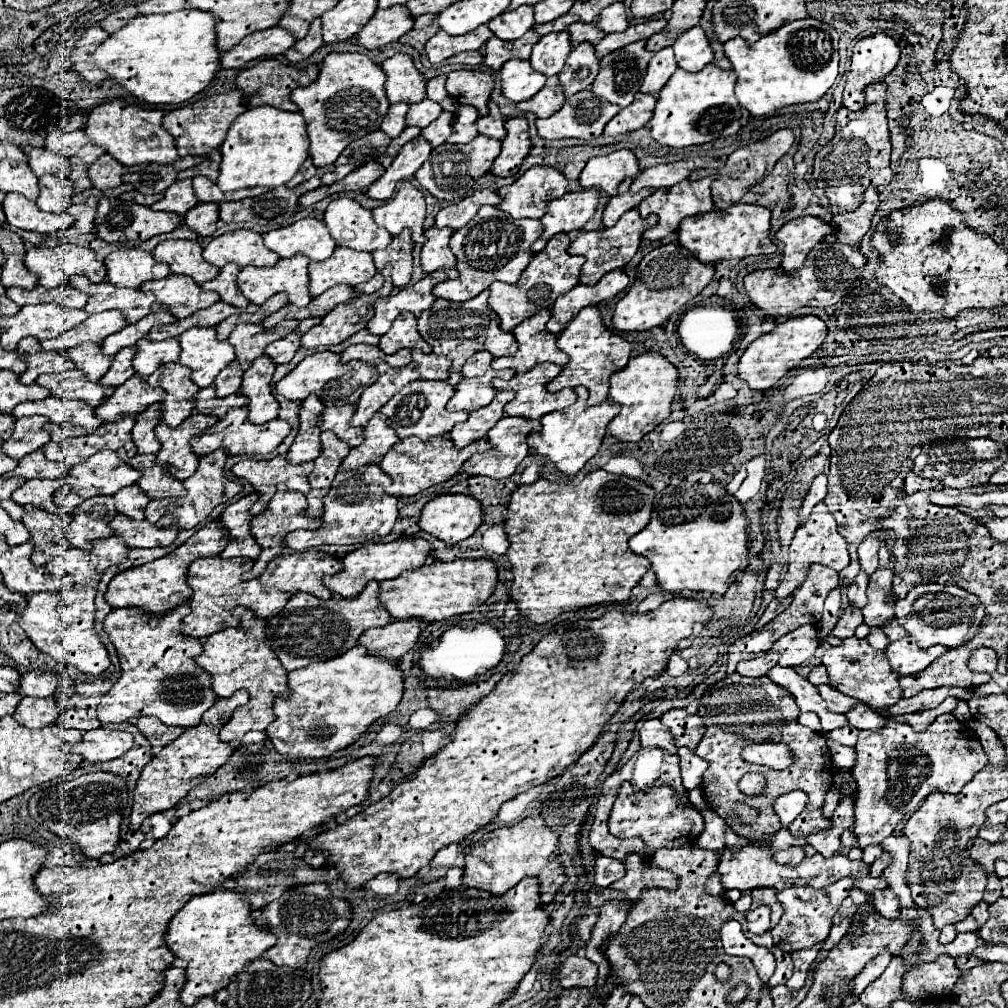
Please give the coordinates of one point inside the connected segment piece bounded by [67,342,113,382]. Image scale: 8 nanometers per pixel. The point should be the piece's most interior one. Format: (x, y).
(89, 357)

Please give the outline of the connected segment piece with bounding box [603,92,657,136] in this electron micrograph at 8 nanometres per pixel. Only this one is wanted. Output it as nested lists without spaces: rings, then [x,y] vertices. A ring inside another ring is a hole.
[[[637,92],[635,100],[623,108],[607,126],[605,126],[605,136],[617,136],[617,134],[625,134],[625,132],[633,132],[643,128],[655,110],[655,102],[657,98],[653,94],[643,94]]]

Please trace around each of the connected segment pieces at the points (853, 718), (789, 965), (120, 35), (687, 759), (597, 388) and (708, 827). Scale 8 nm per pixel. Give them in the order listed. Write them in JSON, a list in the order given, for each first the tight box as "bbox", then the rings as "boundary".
[{"bbox":[845,706,887,730],"boundary":[[[855,706],[855,710],[850,710],[845,715],[851,726],[859,730],[881,730],[883,726],[887,726],[887,720],[883,720],[879,712],[867,706]]]},{"bbox":[767,948,793,988],"boundary":[[[771,948],[771,950],[773,950],[773,956],[777,960],[777,968],[767,984],[773,988],[773,986],[785,984],[789,980],[789,976],[793,974],[793,962],[791,962],[791,954],[787,954],[785,950],[779,950],[779,948]]]},{"bbox":[93,8,219,104],"boundary":[[[183,8],[167,14],[149,14],[133,18],[125,28],[111,34],[93,54],[97,68],[105,70],[115,82],[119,82],[125,90],[129,90],[135,98],[145,104],[185,104],[195,94],[203,92],[209,82],[215,78],[219,66],[219,50],[217,50],[217,34],[215,34],[215,16],[211,12],[203,12],[197,8]]]},{"bbox":[679,748,707,790],"boundary":[[[679,748],[679,758],[681,758],[681,776],[683,776],[683,786],[687,790],[699,788],[703,772],[707,770],[707,760],[699,758],[693,754],[689,748]]]},{"bbox":[547,306,631,406],"boundary":[[[587,306],[575,316],[575,320],[557,336],[557,346],[569,354],[569,364],[555,378],[555,382],[547,384],[547,390],[559,392],[563,388],[575,388],[577,384],[583,384],[589,390],[587,404],[591,406],[607,400],[609,376],[617,370],[623,370],[631,356],[631,344],[623,336],[605,328],[603,318],[595,306]]]},{"bbox":[697,808,747,852],"boundary":[[[705,808],[701,810],[701,814],[703,814],[703,834],[697,838],[697,844],[701,848],[723,852],[727,846],[731,846],[733,850],[747,844],[745,838],[737,836],[715,810]]]}]

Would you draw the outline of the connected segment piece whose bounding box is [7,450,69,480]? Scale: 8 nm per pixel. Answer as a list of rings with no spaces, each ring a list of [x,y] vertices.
[[[35,450],[31,454],[27,454],[19,466],[7,474],[7,476],[23,476],[27,480],[31,478],[65,478],[69,466],[63,462],[51,462],[45,458],[43,450]]]

